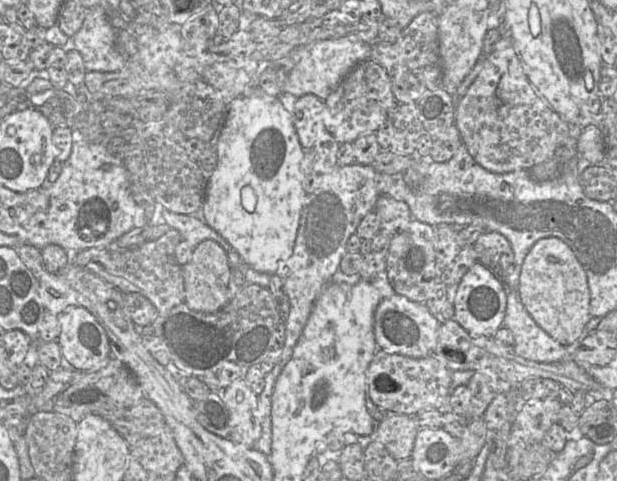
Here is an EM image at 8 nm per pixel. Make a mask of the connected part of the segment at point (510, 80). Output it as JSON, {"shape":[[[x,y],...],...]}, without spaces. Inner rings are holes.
{"shape":[[[510,25],[509,33],[500,36],[500,39],[493,47],[493,51],[487,55],[482,71],[479,73],[475,81],[471,84],[467,93],[460,99],[455,110],[455,124],[460,132],[462,143],[466,145],[469,153],[472,155],[475,161],[490,172],[504,174],[522,169],[530,170],[537,164],[553,159],[556,156],[556,152],[560,145],[568,137],[570,137],[570,125],[546,103],[546,101],[539,95],[539,93],[530,83],[517,59],[514,45],[512,43],[512,30],[510,28]]]}

